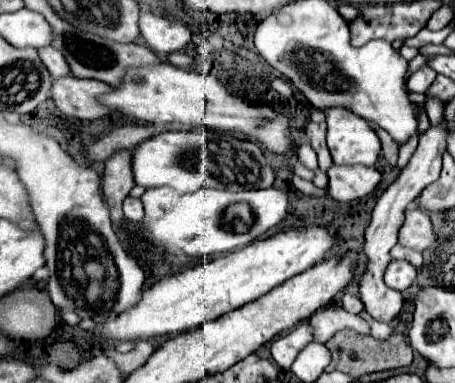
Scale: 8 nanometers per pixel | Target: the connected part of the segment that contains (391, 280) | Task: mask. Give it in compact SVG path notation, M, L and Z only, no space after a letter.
M390 261L386 267L386 273L384 273L384 281L388 287L404 291L414 283L416 273L418 273L416 267L408 261Z

